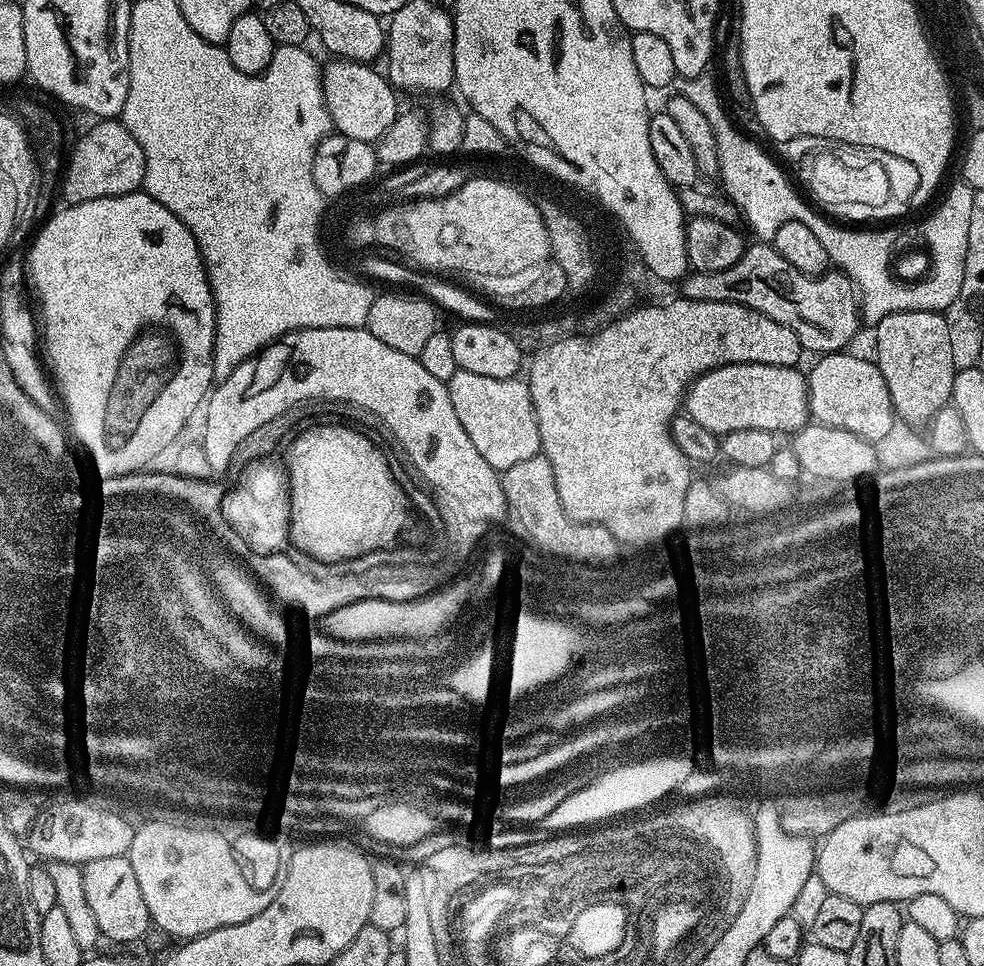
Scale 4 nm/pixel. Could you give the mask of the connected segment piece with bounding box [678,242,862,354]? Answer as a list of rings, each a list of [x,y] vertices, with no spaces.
[[[752,242],[747,245],[742,254],[742,258],[738,258],[738,262],[734,262],[734,266],[726,266],[726,270],[714,270],[713,272],[698,272],[695,270],[689,271],[684,279],[679,281],[679,295],[686,300],[701,300],[702,302],[734,302],[746,306],[750,310],[758,310],[758,314],[766,314],[766,318],[774,318],[774,322],[782,322],[782,326],[790,326],[790,330],[794,330],[794,335],[798,337],[801,349],[805,353],[816,352],[815,354],[827,354],[830,352],[842,352],[849,347],[848,343],[856,336],[856,331],[862,325],[862,309],[860,306],[860,298],[852,279],[845,276],[839,270],[829,270],[822,273],[820,276],[804,276],[802,270],[794,270],[794,266],[790,266],[790,262],[786,262],[786,258],[782,258],[776,253],[775,248],[768,242]]]

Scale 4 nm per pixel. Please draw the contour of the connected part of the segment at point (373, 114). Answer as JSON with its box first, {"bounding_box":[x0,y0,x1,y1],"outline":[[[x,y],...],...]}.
{"bounding_box":[320,58,398,142],"outline":[[[339,58],[329,59],[329,64],[326,63],[322,68],[322,75],[320,81],[322,82],[322,86],[324,87],[324,101],[326,102],[326,106],[328,107],[328,113],[330,114],[330,118],[332,119],[332,127],[335,129],[339,135],[345,136],[346,138],[354,138],[355,140],[365,140],[369,142],[375,142],[383,136],[385,130],[391,126],[391,124],[396,121],[396,117],[398,115],[398,109],[396,109],[396,96],[398,97],[397,89],[393,88],[391,84],[388,82],[387,75],[383,71],[375,72],[373,65],[368,62],[361,62],[359,60],[341,60]]]}

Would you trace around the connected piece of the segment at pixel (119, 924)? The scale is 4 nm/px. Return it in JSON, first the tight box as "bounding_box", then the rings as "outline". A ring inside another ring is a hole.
{"bounding_box":[82,856,150,944],"outline":[[[127,856],[114,858],[94,858],[94,862],[83,865],[82,887],[86,892],[86,903],[98,922],[98,930],[105,941],[113,940],[116,944],[132,944],[140,940],[150,929],[146,901],[142,898],[142,890],[138,887],[138,878],[134,875],[134,866],[130,866]]]}

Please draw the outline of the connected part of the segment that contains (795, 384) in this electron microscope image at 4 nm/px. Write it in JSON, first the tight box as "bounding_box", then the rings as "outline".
{"bounding_box":[686,364,810,434],"outline":[[[727,364],[721,368],[715,368],[709,372],[703,372],[700,377],[692,381],[686,393],[686,414],[690,418],[694,418],[694,422],[698,422],[701,426],[706,426],[706,430],[717,434],[733,432],[734,430],[770,430],[777,434],[795,434],[809,423],[810,413],[808,411],[808,382],[805,373],[799,367],[783,368],[782,366],[774,366],[773,364]]]}

